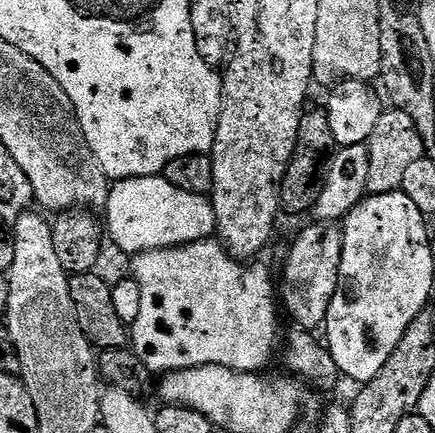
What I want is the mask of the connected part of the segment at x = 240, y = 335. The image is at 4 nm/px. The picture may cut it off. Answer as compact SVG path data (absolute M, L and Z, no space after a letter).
M209 239L206 241L195 241L189 245L179 245L169 249L155 249L145 253L137 253L131 258L131 276L138 283L142 291L142 308L138 311L138 319L130 326L130 348L132 352L142 359L142 363L147 367L149 374L163 375L173 373L179 369L193 369L194 367L206 367L207 365L217 365L218 367L230 367L239 373L260 373L263 365L272 357L272 352L276 349L276 336L280 333L280 321L276 318L278 313L278 301L268 288L273 288L274 277L268 274L268 269L260 263L245 263L237 261L235 257L228 254L228 250L220 244L219 240Z

